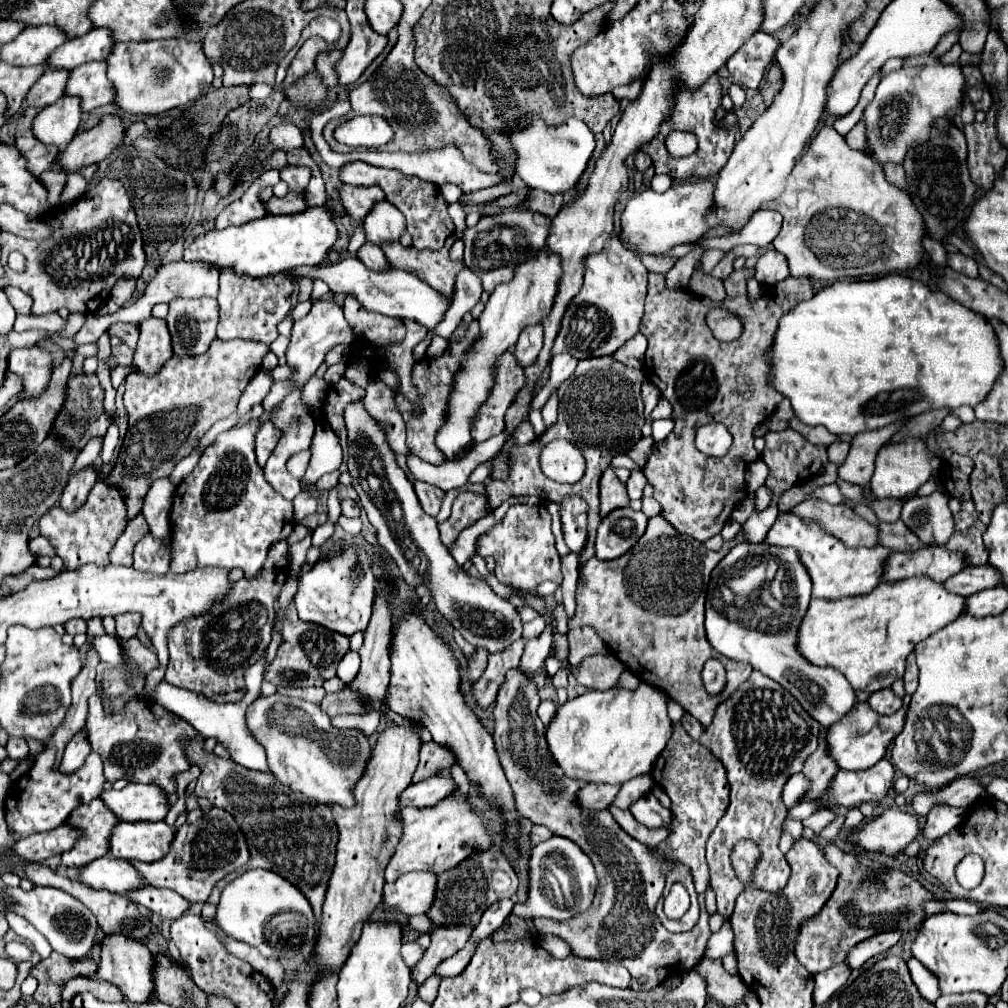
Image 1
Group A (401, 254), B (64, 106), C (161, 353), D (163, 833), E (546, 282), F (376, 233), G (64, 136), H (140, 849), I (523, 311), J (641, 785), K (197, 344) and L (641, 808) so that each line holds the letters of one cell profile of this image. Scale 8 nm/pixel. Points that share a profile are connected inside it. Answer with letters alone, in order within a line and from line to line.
A
B G
C
D H
E I
F
J
K
L

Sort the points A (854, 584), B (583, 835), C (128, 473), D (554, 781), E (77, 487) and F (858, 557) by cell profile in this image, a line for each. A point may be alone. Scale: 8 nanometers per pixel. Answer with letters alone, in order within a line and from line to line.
A F
B D
C
E

